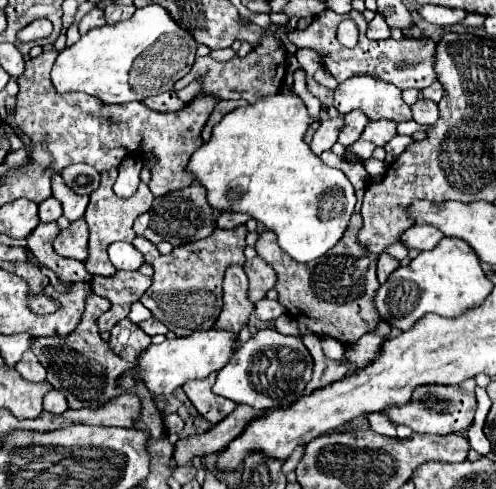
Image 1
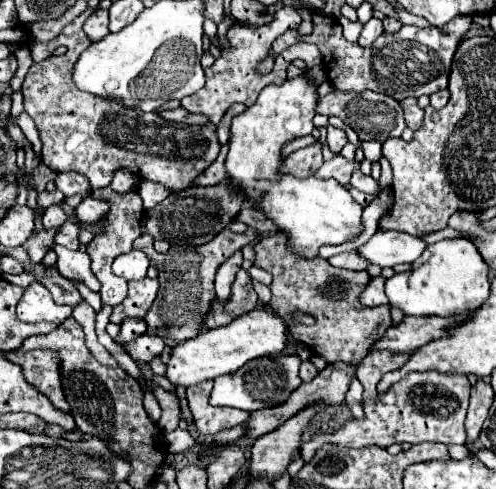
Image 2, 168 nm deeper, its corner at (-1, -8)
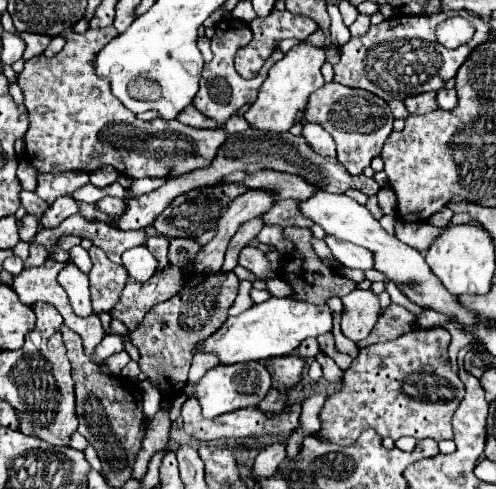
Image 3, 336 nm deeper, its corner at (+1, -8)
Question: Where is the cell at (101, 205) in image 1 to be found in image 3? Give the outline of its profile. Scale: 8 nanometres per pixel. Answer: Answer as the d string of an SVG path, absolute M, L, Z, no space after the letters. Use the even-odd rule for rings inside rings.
M95 246L89 250L89 256L93 260L93 270L89 274L93 312L111 312L125 288L127 270L109 262L105 252Z

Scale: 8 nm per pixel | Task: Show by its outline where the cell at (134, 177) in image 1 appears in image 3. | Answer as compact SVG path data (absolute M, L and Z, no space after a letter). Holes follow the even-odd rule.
M107 166L107 168L97 168L95 172L91 172L89 178L91 178L91 184L93 184L93 186L105 188L105 186L113 184L113 182L119 178L119 172L117 172L115 168L109 168L109 166Z

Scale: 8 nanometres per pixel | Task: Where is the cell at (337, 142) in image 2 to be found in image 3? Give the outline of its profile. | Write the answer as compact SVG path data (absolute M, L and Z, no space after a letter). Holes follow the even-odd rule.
M303 124L303 138L307 140L307 146L315 150L319 156L335 156L335 142L331 140L331 134L325 132L319 124Z

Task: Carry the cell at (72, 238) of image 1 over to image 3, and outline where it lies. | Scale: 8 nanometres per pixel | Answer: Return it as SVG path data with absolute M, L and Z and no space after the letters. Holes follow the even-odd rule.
M67 264L59 274L59 284L69 296L71 308L77 316L89 316L93 314L91 308L91 296L89 296L89 280L87 274L83 274L75 264Z

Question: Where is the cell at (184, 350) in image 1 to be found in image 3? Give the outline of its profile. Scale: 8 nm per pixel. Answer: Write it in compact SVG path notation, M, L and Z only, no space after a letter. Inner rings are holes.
M269 298L267 302L253 304L237 318L227 318L227 322L213 336L209 336L197 348L197 352L215 352L221 364L263 360L271 356L287 356L305 338L321 336L331 330L333 330L333 316L327 304L317 306L295 298Z

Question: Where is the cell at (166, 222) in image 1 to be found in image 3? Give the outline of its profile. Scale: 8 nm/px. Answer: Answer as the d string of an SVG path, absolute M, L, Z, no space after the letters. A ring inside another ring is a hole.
M217 184L217 186L207 186L207 188L199 188L199 190L191 190L187 194L177 196L169 208L159 214L159 218L155 220L155 230L167 238L195 238L201 236L207 230L213 230L219 216L227 210L227 204L237 198L239 194L243 194L245 188L239 184Z

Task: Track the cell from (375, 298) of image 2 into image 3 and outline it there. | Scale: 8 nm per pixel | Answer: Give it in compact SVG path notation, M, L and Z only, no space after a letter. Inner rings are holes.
M353 290L343 296L343 318L341 332L353 342L361 342L373 330L379 318L379 298L369 290Z

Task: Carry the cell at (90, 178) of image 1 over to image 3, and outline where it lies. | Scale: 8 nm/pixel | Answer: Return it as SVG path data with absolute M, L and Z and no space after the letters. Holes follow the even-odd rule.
M63 172L63 174L39 174L35 194L51 204L61 194L73 194L73 190L81 188L89 182L87 172Z

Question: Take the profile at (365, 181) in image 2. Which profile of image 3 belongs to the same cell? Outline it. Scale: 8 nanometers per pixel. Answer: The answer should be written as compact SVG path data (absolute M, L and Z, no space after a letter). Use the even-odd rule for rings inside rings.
M337 82L323 84L323 88L315 90L309 96L307 108L303 110L303 118L331 132L337 144L337 160L347 168L351 176L363 174L363 170L371 164L371 160L379 156L383 142L393 130L393 116L383 98L367 90L341 86Z

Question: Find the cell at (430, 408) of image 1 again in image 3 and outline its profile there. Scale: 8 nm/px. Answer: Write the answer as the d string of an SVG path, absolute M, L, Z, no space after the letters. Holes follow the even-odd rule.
M429 328L429 330L415 330L409 334L403 334L391 342L379 342L379 344L361 348L359 356L345 370L341 388L325 400L319 412L323 436L329 442L351 446L363 430L373 428L381 438L391 436L393 440L401 436L413 436L415 440L433 438L437 442L451 440L453 438L451 416L465 396L465 386L459 380L457 372L453 372L451 368L449 354L447 354L449 340L451 340L451 334L447 330Z

